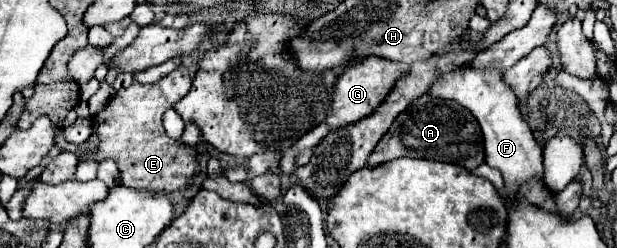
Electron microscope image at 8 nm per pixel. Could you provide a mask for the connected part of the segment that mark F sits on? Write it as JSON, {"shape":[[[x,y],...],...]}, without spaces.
{"shape":[[[464,62],[458,68],[446,72],[446,76],[440,76],[430,86],[430,96],[456,100],[474,114],[484,134],[486,164],[502,172],[506,190],[510,194],[518,194],[518,188],[530,178],[542,178],[542,148],[536,144],[532,130],[518,108],[518,98],[514,92],[510,92],[510,88],[506,88],[502,72],[476,72],[474,68],[466,68],[466,64],[470,62]]]}

